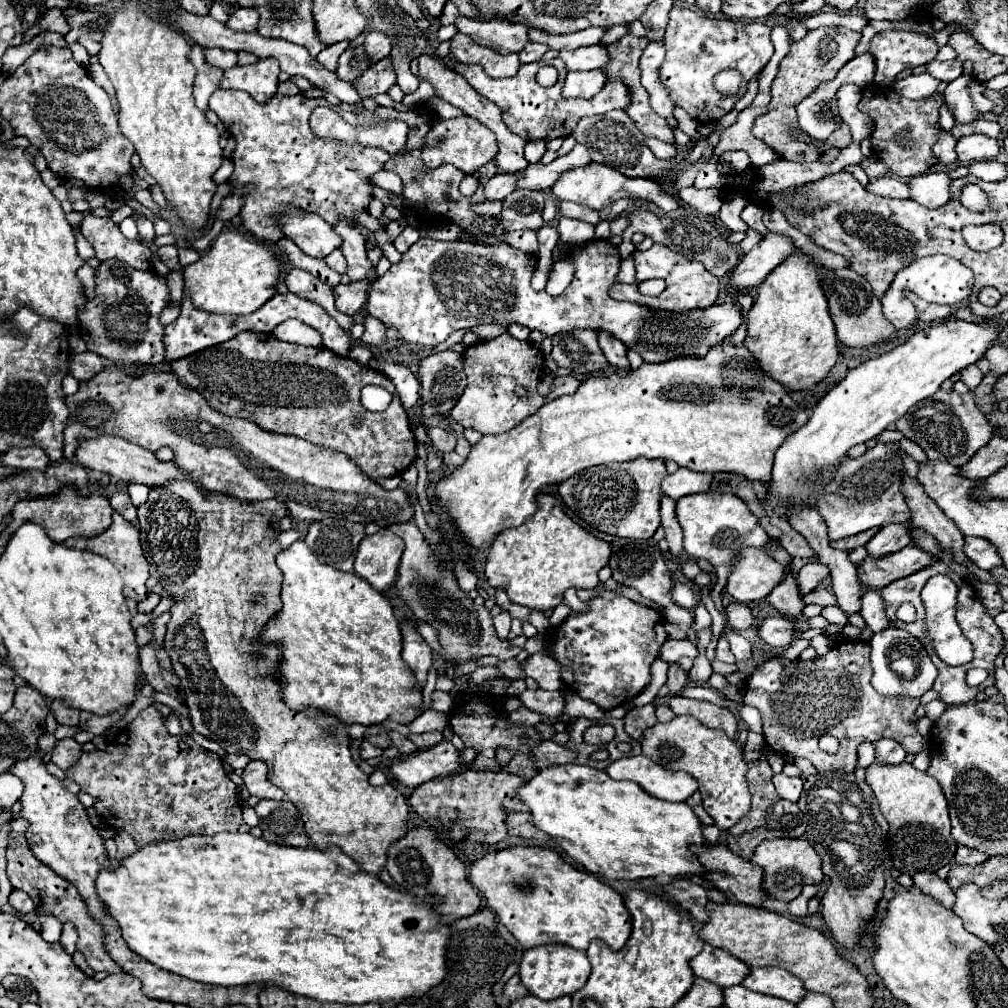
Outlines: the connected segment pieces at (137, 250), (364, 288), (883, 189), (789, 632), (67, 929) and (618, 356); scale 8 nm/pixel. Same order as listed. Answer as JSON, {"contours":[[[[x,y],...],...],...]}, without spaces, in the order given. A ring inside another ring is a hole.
{"contours":[[[[86,215],[80,225],[80,231],[94,247],[98,259],[120,259],[134,269],[155,271],[152,251],[140,241],[126,239],[120,233],[120,227],[110,217]]],[[[356,281],[348,285],[336,285],[334,297],[336,297],[336,309],[346,315],[358,313],[366,305],[370,285],[366,281]]],[[[886,175],[886,177],[880,177],[880,179],[874,179],[868,183],[866,187],[868,191],[872,191],[874,195],[880,195],[880,197],[908,197],[908,187],[902,179],[896,179],[894,175]]],[[[768,617],[758,629],[758,635],[772,647],[786,647],[792,643],[798,627],[786,617]]],[[[64,925],[64,929],[62,929],[62,937],[60,937],[60,943],[62,943],[62,947],[64,947],[64,951],[66,951],[68,955],[72,955],[72,953],[76,951],[76,939],[78,939],[76,929],[74,929],[72,925]]],[[[600,331],[598,333],[598,341],[600,341],[600,347],[602,347],[602,351],[604,351],[604,355],[606,355],[610,365],[614,365],[620,371],[630,371],[630,363],[626,359],[626,351],[628,349],[618,339],[614,339],[606,331]]]]}

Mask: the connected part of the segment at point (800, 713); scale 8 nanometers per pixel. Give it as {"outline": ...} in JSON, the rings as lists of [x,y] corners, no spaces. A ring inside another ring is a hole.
{"outline":[[[840,641],[830,653],[812,661],[786,661],[782,671],[786,673],[786,679],[780,679],[780,657],[768,659],[754,671],[744,689],[744,703],[760,711],[764,739],[776,753],[806,757],[818,771],[854,773],[856,747],[864,741],[876,743],[886,733],[910,755],[928,749],[928,741],[916,731],[914,711],[918,709],[920,699],[882,697],[870,685],[870,643]],[[826,733],[838,739],[838,753],[822,753],[818,747],[818,739]]]}

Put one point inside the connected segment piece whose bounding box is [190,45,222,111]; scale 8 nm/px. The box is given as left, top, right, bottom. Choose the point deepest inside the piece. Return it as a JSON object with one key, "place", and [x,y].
{"place":[207,76]}

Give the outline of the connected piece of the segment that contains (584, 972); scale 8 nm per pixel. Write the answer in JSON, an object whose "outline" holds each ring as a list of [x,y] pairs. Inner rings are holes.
{"outline":[[[542,945],[542,947],[524,951],[518,975],[530,995],[534,995],[542,1001],[552,1001],[552,999],[558,999],[564,995],[574,995],[576,991],[580,991],[586,985],[590,971],[592,971],[592,967],[588,963],[586,953],[574,951],[572,947],[564,947],[564,945]]]}

